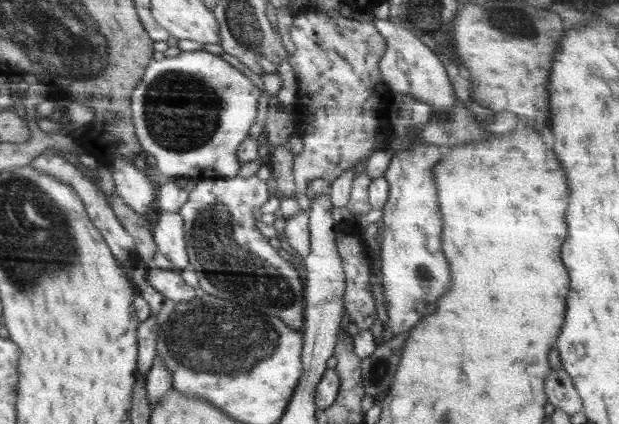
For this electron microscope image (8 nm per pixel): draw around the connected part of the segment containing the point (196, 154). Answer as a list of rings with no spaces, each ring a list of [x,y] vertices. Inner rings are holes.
[[[204,48],[182,51],[182,56],[178,54],[162,60],[153,59],[131,98],[138,144],[147,155],[156,158],[156,170],[160,175],[170,179],[187,177],[201,181],[236,176],[241,165],[237,155],[238,146],[250,137],[249,131],[256,122],[261,94],[262,91],[254,86],[248,76],[228,64],[220,55],[205,51]]]

